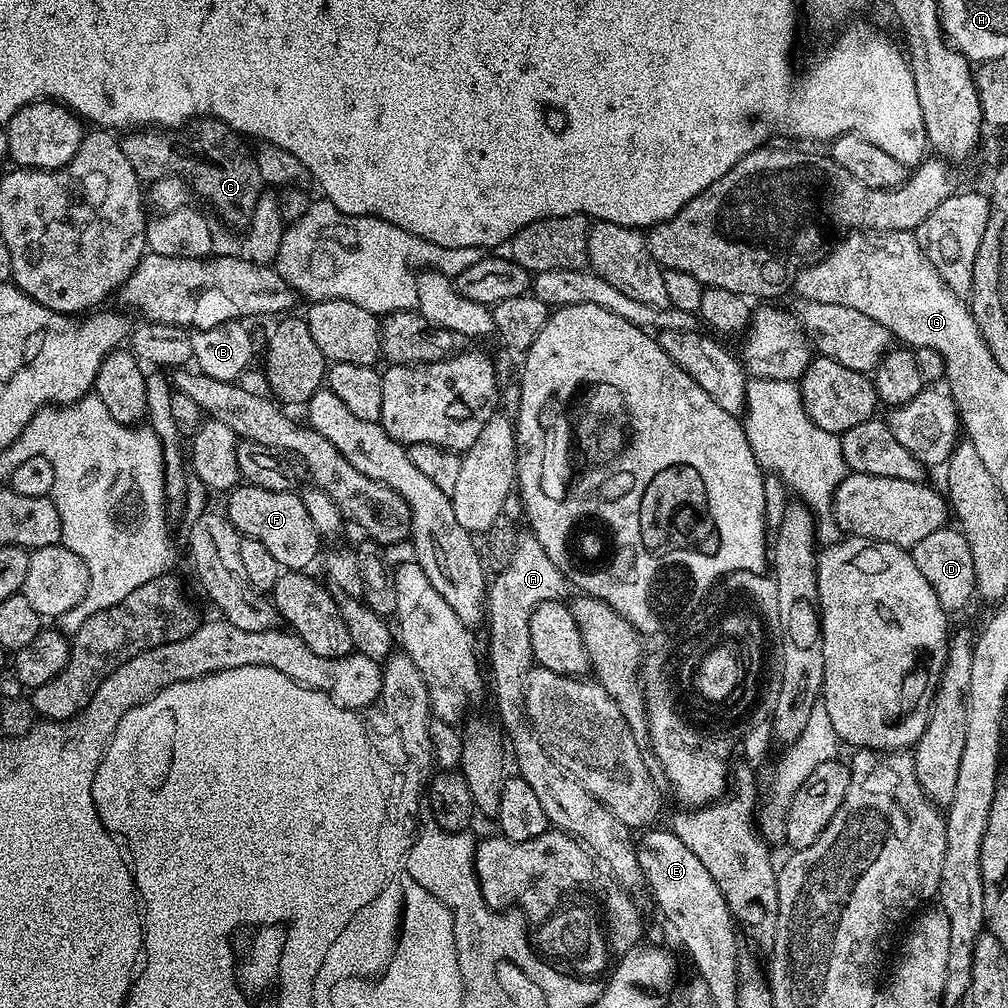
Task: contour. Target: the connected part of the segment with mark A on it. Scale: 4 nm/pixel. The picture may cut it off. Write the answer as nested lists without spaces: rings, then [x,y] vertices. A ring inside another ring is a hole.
[[[531,530],[517,531],[514,554],[510,562],[497,572],[500,573],[496,577],[491,577],[486,601],[488,668],[492,671],[492,692],[496,695],[496,708],[500,711],[499,723],[510,745],[511,755],[512,752],[516,755],[519,779],[534,790],[553,829],[566,832],[580,841],[625,892],[636,894],[639,888],[645,887],[645,882],[638,866],[633,829],[626,827],[601,800],[590,795],[573,776],[552,761],[536,737],[536,731],[529,724],[524,710],[524,687],[528,672],[534,667],[530,646],[530,614],[542,602],[563,601],[570,592],[568,579],[562,570],[558,570],[558,566],[554,566],[554,562],[550,562],[550,558],[546,558],[542,542],[538,542]]]

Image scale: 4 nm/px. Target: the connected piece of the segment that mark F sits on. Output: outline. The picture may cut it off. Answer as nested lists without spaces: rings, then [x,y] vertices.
[[[244,482],[227,493],[226,500],[228,521],[235,526],[241,537],[260,542],[270,554],[270,558],[279,562],[281,569],[307,569],[307,564],[314,563],[316,555],[321,555],[320,532],[310,520],[302,496],[295,491],[266,490]]]

